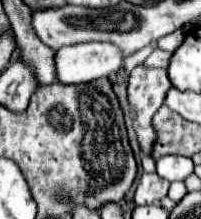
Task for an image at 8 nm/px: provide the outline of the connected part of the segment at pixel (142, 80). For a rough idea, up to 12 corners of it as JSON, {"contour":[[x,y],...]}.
{"contour":[[136,66],[128,102],[144,156],[154,148],[152,116],[172,82],[166,70]]}

